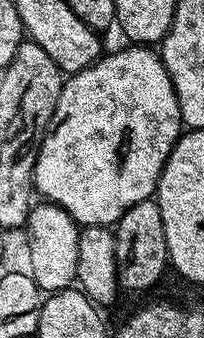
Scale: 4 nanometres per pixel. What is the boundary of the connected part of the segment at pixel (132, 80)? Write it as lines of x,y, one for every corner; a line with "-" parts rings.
126,46
120,52
104,54
80,72
63,81
61,98
43,135
35,163
35,192
44,201
68,212
80,226
118,224
137,202
156,195
165,162
181,135
183,115
179,99
162,55
147,46

